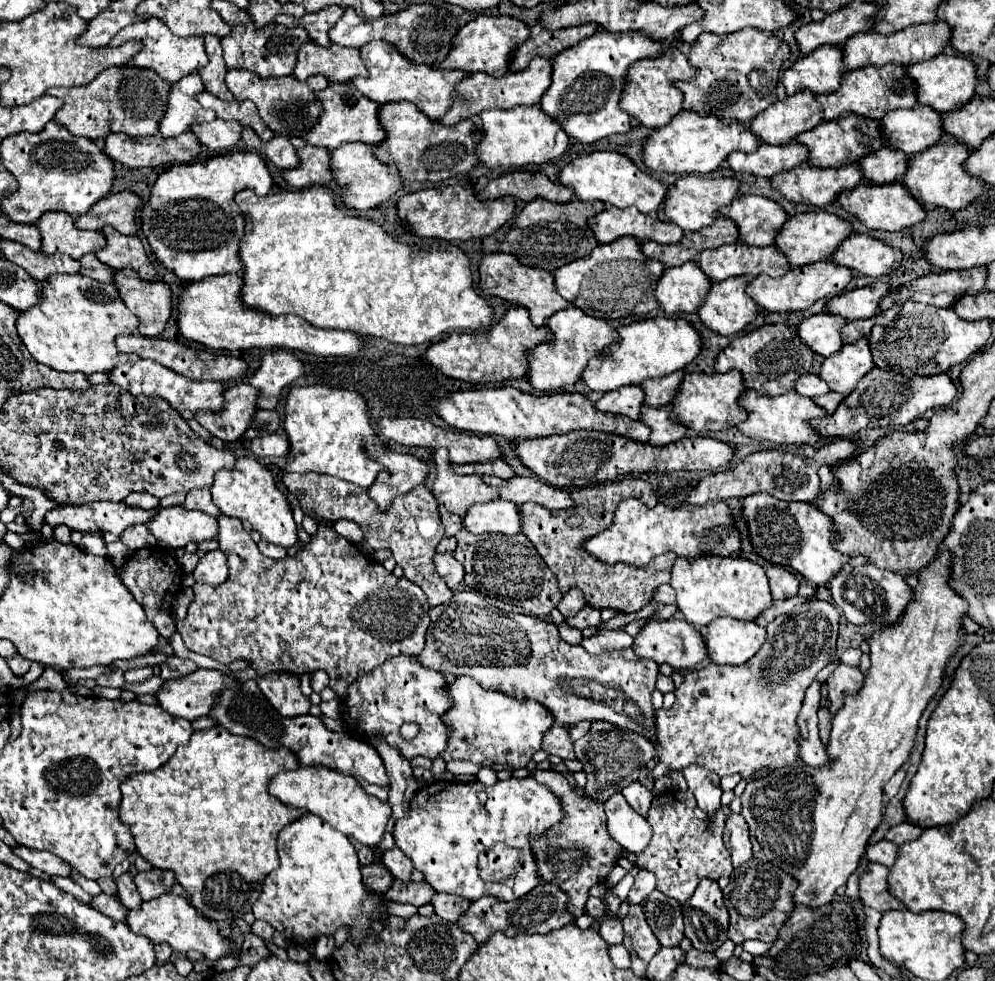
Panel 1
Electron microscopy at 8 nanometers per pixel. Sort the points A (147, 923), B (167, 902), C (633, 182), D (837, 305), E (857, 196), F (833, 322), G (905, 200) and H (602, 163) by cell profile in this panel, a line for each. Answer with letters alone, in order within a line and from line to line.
A B
C H
D
E G
F

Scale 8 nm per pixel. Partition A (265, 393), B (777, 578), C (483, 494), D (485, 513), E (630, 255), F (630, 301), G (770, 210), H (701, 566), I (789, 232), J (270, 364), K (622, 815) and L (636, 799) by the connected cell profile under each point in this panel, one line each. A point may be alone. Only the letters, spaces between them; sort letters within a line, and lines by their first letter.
A J
B
C
D
E F
G
H
I
K
L

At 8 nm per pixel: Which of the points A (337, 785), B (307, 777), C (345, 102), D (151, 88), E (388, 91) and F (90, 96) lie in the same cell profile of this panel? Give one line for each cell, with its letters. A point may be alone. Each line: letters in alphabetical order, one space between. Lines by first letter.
A B
C
D F
E

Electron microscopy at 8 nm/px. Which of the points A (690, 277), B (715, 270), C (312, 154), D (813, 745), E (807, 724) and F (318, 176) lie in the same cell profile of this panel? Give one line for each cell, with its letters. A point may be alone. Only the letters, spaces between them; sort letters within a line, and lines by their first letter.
A
B
C F
D E

